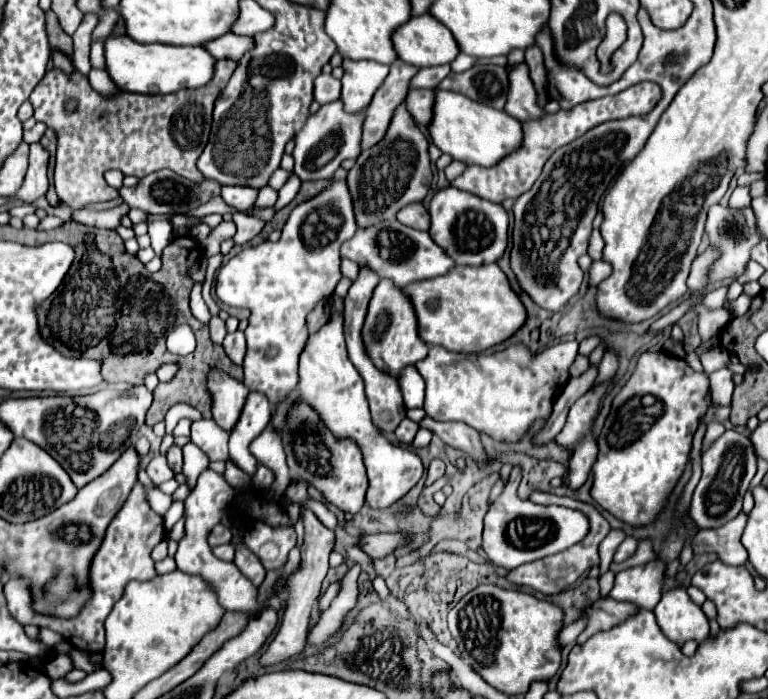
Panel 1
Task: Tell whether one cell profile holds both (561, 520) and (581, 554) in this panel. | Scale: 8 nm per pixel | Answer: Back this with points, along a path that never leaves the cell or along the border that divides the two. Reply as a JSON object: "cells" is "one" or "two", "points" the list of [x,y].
{"cells":"two","points":[[558,553],[568,550],[571,546],[577,545],[577,542],[580,542],[587,535],[587,532],[589,532],[589,528]]}

